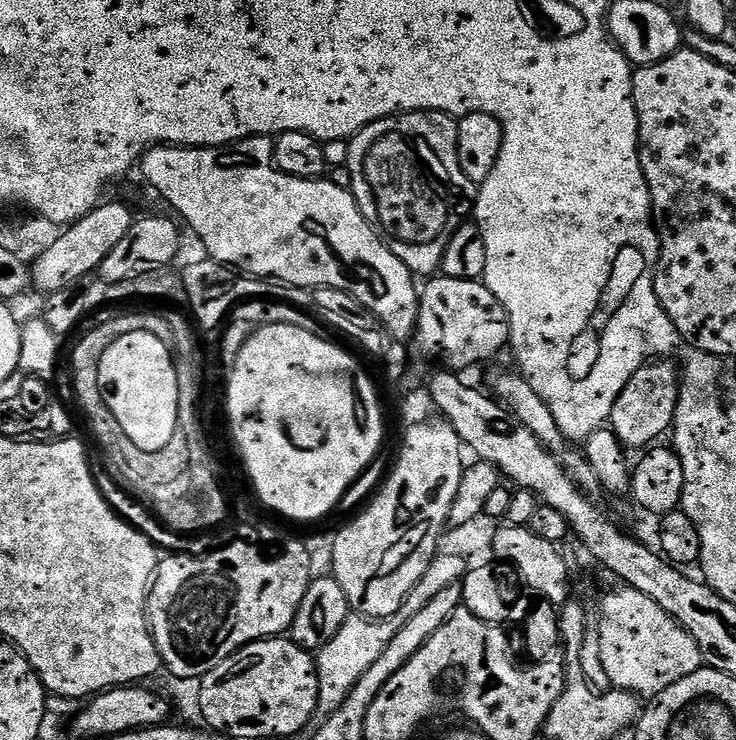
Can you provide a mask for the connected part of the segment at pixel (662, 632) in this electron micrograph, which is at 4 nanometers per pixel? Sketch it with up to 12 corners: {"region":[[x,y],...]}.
{"region":[[627,586],[598,604],[613,689],[655,698],[697,672],[694,638]]}

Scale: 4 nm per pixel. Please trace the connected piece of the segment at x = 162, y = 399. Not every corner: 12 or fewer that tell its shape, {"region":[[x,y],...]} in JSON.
{"region":[[153,332],[102,354],[98,386],[124,436],[157,452],[180,422],[178,374]]}

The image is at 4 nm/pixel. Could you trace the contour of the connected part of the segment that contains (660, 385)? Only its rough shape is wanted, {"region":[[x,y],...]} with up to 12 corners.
{"region":[[644,364],[618,394],[610,427],[647,449],[676,421],[681,373]]}

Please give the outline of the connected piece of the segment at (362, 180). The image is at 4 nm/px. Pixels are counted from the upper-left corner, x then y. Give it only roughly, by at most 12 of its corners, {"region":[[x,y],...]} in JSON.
{"region":[[457,117],[351,137],[350,191],[417,277],[473,215]]}

